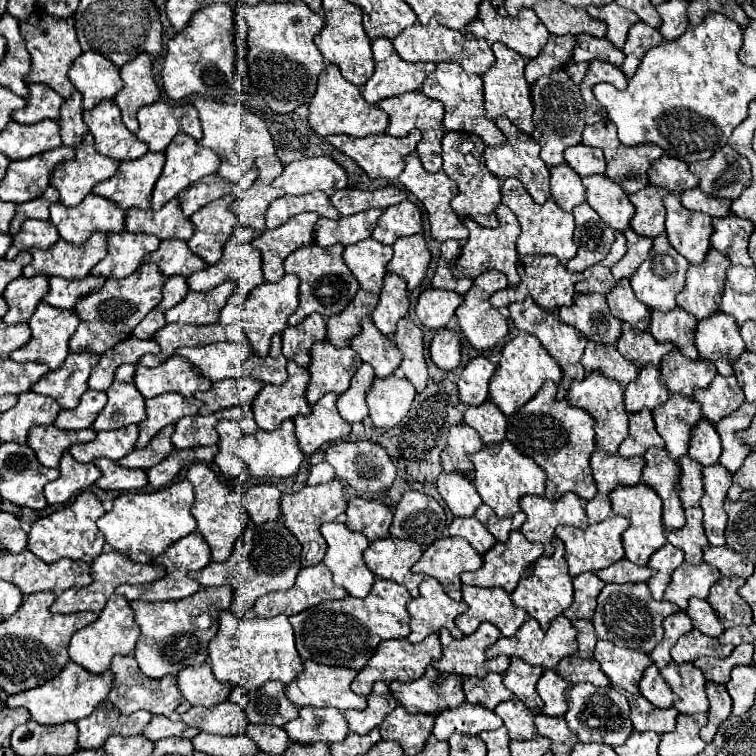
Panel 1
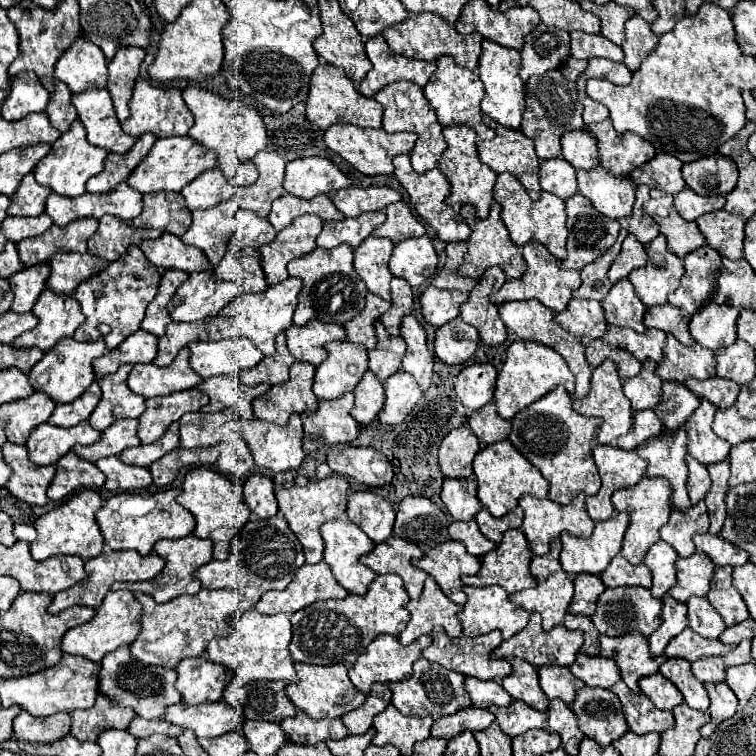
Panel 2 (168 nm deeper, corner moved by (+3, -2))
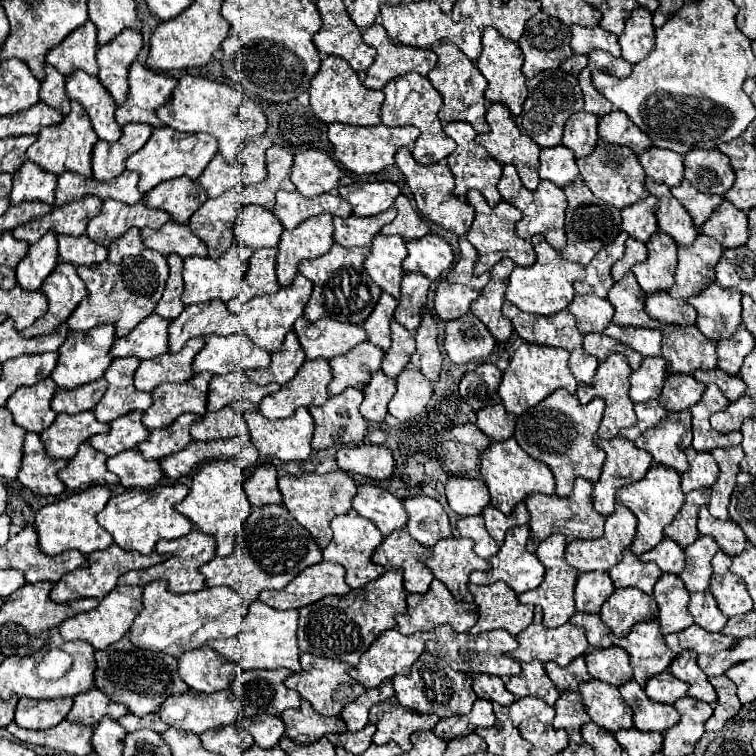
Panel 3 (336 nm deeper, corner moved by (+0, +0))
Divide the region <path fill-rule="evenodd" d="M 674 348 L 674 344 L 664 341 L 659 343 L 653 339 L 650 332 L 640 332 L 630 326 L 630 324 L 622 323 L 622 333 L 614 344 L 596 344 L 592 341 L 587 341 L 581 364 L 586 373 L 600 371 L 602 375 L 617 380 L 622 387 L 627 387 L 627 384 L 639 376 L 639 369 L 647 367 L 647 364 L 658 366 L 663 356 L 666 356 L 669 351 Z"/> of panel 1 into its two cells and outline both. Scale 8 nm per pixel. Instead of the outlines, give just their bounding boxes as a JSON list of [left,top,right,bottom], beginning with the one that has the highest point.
[[615,323,674,369],[581,341,639,387]]

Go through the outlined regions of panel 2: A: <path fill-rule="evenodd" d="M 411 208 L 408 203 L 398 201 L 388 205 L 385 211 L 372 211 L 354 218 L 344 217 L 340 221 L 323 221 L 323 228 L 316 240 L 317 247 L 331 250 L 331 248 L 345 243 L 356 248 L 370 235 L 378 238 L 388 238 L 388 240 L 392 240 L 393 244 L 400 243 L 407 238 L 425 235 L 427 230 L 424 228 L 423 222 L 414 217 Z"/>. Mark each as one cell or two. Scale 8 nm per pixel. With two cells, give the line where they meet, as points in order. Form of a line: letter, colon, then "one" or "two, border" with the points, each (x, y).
A: two, border (385, 211), (385, 220), (371, 232), (372, 234)

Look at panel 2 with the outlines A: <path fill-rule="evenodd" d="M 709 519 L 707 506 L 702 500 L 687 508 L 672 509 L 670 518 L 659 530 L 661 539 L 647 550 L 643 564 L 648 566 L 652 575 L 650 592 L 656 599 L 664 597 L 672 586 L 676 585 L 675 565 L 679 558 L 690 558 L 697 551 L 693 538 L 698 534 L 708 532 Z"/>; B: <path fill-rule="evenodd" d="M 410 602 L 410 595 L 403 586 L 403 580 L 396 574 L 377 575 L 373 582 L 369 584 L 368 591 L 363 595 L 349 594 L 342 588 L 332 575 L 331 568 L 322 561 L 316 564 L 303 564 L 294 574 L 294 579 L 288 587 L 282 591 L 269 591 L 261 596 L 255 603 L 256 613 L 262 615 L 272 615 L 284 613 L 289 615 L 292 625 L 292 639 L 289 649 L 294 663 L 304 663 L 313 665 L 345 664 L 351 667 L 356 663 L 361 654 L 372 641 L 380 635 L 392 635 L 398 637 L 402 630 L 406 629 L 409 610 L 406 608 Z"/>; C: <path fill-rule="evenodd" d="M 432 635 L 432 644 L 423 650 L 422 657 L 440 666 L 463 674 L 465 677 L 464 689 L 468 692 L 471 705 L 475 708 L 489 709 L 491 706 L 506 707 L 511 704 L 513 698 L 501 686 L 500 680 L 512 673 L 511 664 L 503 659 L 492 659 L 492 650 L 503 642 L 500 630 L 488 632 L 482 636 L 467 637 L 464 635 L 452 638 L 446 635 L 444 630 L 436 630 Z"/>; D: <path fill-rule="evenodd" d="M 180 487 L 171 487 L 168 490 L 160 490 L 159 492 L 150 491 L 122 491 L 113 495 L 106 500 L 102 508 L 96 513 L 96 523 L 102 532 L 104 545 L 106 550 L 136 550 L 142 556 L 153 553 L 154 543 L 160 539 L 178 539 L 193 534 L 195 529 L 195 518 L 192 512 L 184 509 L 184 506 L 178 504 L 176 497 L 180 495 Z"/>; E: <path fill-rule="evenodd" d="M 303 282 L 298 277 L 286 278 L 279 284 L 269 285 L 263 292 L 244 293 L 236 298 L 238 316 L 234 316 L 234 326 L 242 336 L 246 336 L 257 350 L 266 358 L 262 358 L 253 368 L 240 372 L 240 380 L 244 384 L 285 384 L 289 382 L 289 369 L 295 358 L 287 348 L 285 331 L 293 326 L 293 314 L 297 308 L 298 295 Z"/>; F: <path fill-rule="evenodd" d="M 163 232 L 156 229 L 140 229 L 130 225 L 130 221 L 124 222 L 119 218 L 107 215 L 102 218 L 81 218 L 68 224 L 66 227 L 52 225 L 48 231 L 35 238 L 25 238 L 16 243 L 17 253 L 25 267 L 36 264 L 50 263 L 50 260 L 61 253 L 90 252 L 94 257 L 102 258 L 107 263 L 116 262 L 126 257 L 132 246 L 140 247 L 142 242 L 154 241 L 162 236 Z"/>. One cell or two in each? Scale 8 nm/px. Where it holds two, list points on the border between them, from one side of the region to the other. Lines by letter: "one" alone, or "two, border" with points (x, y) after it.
A: two, border (660, 539), (663, 539), (679, 557)
B: two, border (348, 594), (342, 599), (321, 599), (289, 615)
C: two, border (465, 677), (471, 676), (479, 679), (497, 680)
D: one
E: two, border (284, 333), (280, 332), (275, 337), (274, 352), (271, 355), (264, 356)
F: two, border (99, 219), (95, 232), (87, 240), (87, 251)

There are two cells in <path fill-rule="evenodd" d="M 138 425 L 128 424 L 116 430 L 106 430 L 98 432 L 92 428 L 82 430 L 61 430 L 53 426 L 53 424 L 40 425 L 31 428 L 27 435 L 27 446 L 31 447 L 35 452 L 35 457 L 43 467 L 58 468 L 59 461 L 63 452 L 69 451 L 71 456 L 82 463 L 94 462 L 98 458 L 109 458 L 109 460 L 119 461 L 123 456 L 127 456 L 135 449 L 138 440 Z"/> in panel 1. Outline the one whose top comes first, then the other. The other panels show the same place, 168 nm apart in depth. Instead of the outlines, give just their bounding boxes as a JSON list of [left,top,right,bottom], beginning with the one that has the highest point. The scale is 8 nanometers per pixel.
[[27,424,97,468],[69,424,138,463]]

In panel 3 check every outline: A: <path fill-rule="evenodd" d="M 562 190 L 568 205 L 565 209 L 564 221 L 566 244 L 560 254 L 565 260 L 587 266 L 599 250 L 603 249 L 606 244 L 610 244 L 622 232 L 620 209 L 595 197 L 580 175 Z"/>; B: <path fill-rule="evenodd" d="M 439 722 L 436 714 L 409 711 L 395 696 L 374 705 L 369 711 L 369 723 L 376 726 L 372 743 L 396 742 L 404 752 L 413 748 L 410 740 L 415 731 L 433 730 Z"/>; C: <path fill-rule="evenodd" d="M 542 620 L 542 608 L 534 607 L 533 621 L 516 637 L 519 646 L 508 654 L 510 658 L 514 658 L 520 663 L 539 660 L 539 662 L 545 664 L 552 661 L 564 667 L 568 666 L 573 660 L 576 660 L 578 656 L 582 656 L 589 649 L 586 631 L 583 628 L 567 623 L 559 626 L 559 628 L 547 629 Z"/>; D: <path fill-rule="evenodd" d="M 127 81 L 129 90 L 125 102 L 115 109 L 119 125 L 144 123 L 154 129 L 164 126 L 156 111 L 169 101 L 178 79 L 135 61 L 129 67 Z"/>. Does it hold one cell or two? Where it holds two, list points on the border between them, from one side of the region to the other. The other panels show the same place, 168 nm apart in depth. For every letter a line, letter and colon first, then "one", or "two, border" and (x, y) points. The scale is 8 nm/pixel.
A: one
B: one
C: one
D: one

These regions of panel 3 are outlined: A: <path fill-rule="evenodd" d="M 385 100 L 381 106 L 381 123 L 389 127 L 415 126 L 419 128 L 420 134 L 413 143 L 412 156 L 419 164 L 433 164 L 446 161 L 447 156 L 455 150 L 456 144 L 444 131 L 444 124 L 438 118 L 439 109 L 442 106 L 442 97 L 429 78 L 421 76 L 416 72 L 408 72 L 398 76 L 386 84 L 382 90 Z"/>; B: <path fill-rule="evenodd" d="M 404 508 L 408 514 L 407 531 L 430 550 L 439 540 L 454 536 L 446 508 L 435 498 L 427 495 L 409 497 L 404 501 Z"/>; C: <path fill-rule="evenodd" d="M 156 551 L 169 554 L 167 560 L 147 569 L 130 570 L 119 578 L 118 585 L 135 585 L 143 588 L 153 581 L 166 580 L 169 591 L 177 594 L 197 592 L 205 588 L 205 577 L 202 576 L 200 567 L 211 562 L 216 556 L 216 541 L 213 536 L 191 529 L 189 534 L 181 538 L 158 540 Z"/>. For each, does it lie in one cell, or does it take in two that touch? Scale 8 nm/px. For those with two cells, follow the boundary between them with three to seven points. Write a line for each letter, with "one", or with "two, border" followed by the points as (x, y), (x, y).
A: one
B: one
C: one

